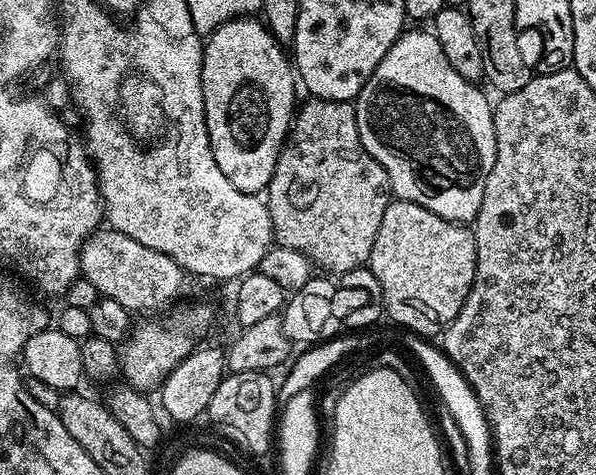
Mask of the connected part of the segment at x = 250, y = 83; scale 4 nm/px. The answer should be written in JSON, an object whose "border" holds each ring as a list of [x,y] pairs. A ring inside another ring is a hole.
{"border":[[[256,17],[226,21],[217,31],[213,31],[211,35],[207,36],[204,45],[204,56],[202,57],[202,97],[204,98],[204,112],[206,113],[206,129],[210,137],[210,149],[214,153],[214,161],[218,165],[218,169],[222,169],[222,173],[226,175],[230,185],[234,185],[234,189],[238,189],[247,195],[255,195],[267,188],[274,173],[274,165],[280,156],[280,150],[284,147],[284,140],[288,137],[288,128],[292,126],[294,112],[298,107],[298,102],[296,103],[296,87],[298,91],[298,83],[294,78],[294,67],[286,51],[286,56],[284,56],[284,51],[285,48],[281,43],[272,36],[271,31]]]}

